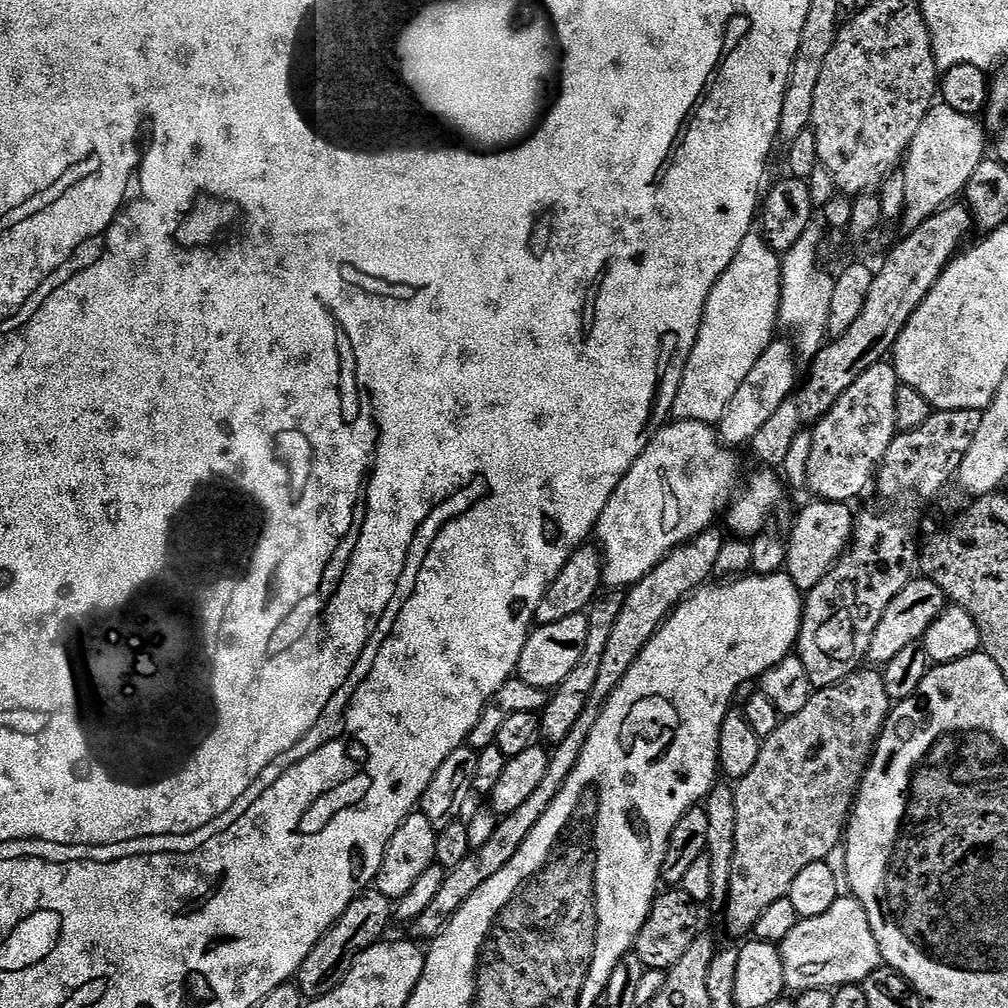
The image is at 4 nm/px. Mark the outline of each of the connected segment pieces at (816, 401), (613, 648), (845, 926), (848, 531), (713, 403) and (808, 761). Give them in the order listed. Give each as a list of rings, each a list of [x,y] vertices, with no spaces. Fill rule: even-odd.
[[[953,202],[917,228],[911,229],[907,233],[908,237],[885,258],[880,272],[878,268],[872,277],[866,306],[862,306],[862,314],[858,314],[854,326],[850,326],[846,334],[825,343],[807,365],[808,377],[805,380],[803,377],[794,399],[782,402],[782,406],[778,406],[778,410],[774,410],[774,414],[762,425],[762,430],[754,434],[750,451],[764,463],[761,465],[772,470],[783,466],[790,454],[791,444],[800,432],[805,431],[806,426],[821,420],[832,409],[834,402],[838,402],[838,398],[842,398],[842,394],[846,394],[846,390],[850,390],[850,386],[854,386],[854,382],[858,382],[858,378],[870,370],[870,366],[881,363],[891,353],[906,322],[910,322],[926,294],[930,294],[944,269],[957,255],[961,247],[959,244],[963,242],[971,224],[972,216],[967,207],[963,203]]]
[[[716,530],[701,532],[687,544],[675,548],[669,556],[664,557],[659,566],[650,570],[650,574],[646,574],[638,583],[627,589],[622,614],[618,614],[618,622],[614,622],[614,630],[610,630],[610,642],[606,642],[606,654],[602,654],[602,667],[598,669],[598,682],[594,682],[591,702],[578,718],[578,722],[574,722],[574,730],[570,730],[570,734],[566,734],[566,738],[562,738],[562,742],[551,749],[546,774],[542,777],[541,784],[531,792],[530,798],[526,798],[526,802],[522,802],[518,810],[514,810],[497,823],[494,834],[490,834],[490,842],[486,842],[486,846],[471,849],[469,855],[445,875],[442,890],[438,890],[434,902],[430,902],[430,906],[426,906],[426,910],[422,910],[422,914],[418,914],[418,918],[411,921],[410,928],[413,932],[411,935],[417,941],[435,940],[441,930],[454,918],[456,911],[466,902],[466,898],[470,898],[470,894],[474,894],[474,890],[478,890],[482,882],[490,882],[490,878],[494,878],[494,874],[498,874],[498,870],[502,870],[502,866],[506,866],[506,862],[510,862],[510,858],[518,854],[518,846],[526,842],[526,834],[530,834],[530,830],[538,826],[538,818],[546,814],[550,802],[554,802],[566,778],[570,778],[582,754],[582,746],[586,746],[586,738],[590,738],[590,730],[594,730],[594,722],[600,717],[601,706],[611,698],[612,691],[620,685],[622,678],[626,678],[630,666],[634,666],[642,650],[652,641],[654,634],[672,615],[672,611],[683,600],[687,600],[697,588],[704,587],[713,579],[718,554],[724,543],[725,539],[720,538]]]
[[[848,894],[841,895],[824,914],[801,919],[783,940],[780,949],[785,987],[797,993],[860,984],[883,965],[864,907]]]
[[[839,500],[811,501],[796,516],[796,525],[792,528],[792,537],[787,537],[788,558],[786,574],[794,582],[794,586],[802,594],[814,590],[822,578],[849,551],[853,535],[856,531],[856,516],[847,503]]]
[[[756,230],[748,232],[742,238],[742,246],[738,246],[738,254],[734,254],[734,262],[726,266],[708,295],[698,338],[672,403],[671,415],[675,419],[719,425],[726,406],[730,406],[730,398],[734,398],[754,362],[762,358],[766,346],[772,344],[772,331],[777,331],[779,321],[782,272],[781,257],[763,235]]]
[[[857,670],[852,675],[847,676],[842,682],[838,682],[829,688],[821,688],[813,691],[810,702],[806,702],[806,707],[793,716],[781,719],[769,737],[762,740],[760,753],[758,754],[758,762],[754,762],[754,770],[750,770],[750,774],[746,774],[746,778],[742,778],[735,785],[736,809],[738,810],[738,830],[734,834],[734,860],[732,869],[730,870],[730,890],[728,891],[728,903],[723,905],[724,924],[728,927],[728,932],[732,936],[747,937],[749,933],[755,929],[758,918],[762,918],[762,914],[766,910],[770,910],[770,906],[774,906],[774,902],[785,899],[789,895],[794,878],[801,874],[806,866],[811,863],[827,861],[831,852],[841,847],[842,841],[846,835],[846,825],[848,817],[852,814],[852,805],[856,803],[856,794],[860,790],[860,784],[864,781],[864,771],[868,769],[868,761],[875,749],[877,740],[880,739],[880,731],[884,728],[884,723],[888,720],[888,714],[892,711],[894,704],[886,694],[886,686],[884,685],[883,675],[879,671],[864,672],[865,670]]]

